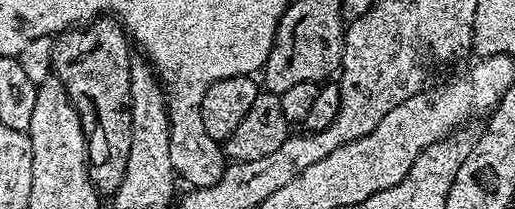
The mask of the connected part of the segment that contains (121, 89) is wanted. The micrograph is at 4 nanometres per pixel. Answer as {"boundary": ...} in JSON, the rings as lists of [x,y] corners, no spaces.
{"boundary":[[[99,17],[53,36],[52,75],[78,111],[86,134],[90,181],[100,193],[113,193],[124,179],[130,137],[132,43],[113,18]]]}

